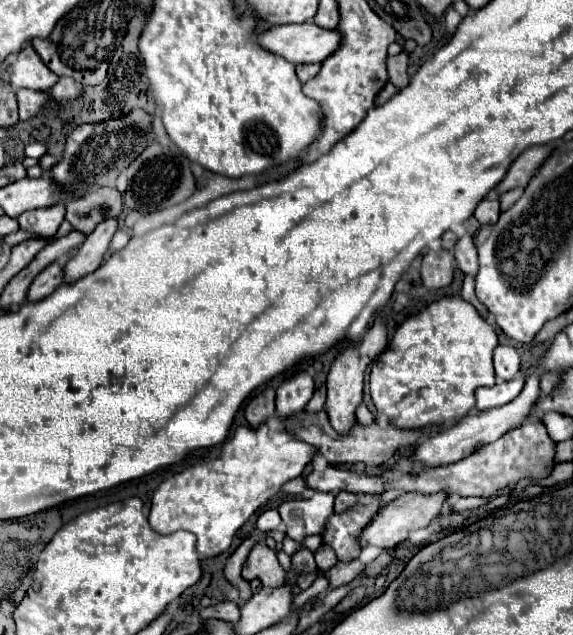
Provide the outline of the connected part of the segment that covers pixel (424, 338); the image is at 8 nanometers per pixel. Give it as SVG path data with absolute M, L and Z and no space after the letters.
M461 296L429 304L397 328L391 344L371 364L369 384L375 408L385 412L397 428L405 430L431 424L441 426L467 416L475 406L477 388L493 386L495 374L501 380L511 380L519 374L521 360L517 350L503 344L495 346L495 328Z

